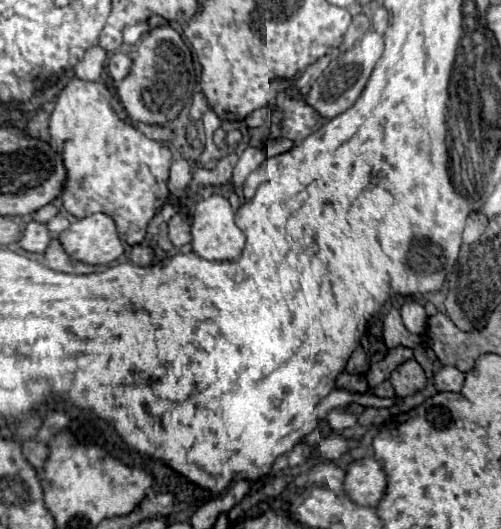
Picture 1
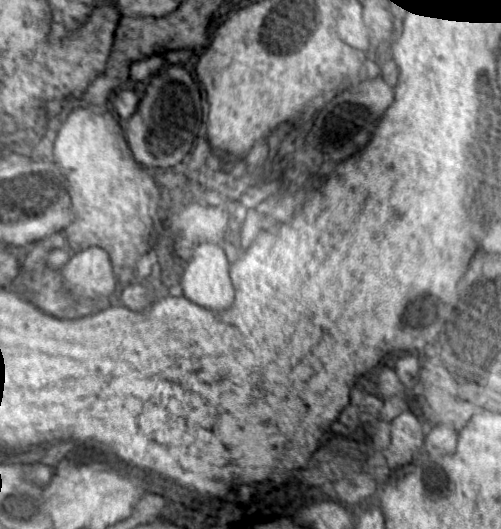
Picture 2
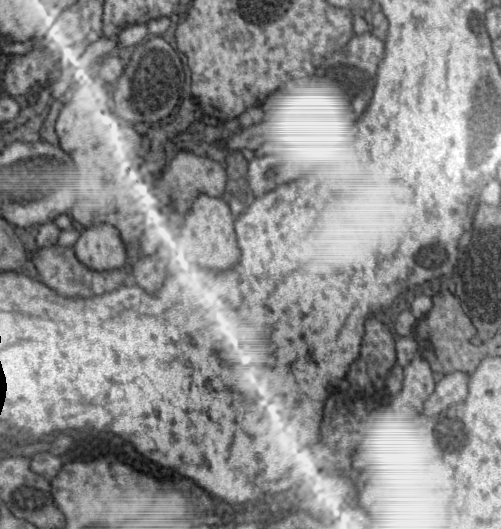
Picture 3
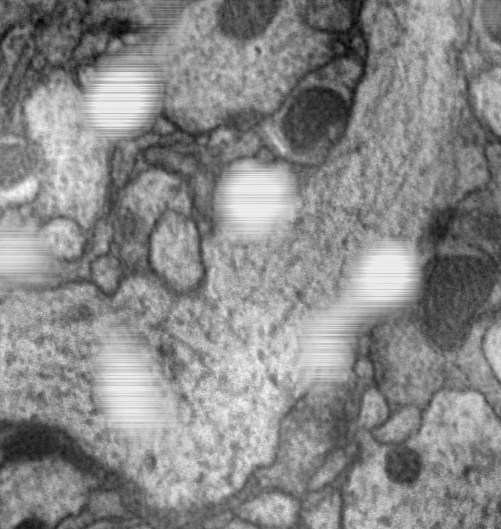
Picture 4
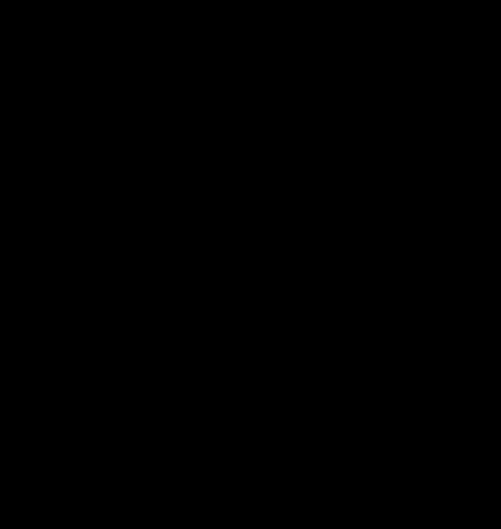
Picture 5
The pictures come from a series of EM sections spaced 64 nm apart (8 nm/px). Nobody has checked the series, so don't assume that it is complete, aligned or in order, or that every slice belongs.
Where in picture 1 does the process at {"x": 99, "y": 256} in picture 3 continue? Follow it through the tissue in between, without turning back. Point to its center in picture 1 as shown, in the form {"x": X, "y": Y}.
{"x": 90, "y": 240}

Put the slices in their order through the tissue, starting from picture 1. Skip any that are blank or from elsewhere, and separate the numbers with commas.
1, 2, 3, 4

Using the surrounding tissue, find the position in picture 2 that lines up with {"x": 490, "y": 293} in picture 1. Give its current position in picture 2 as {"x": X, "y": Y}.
{"x": 488, "y": 342}

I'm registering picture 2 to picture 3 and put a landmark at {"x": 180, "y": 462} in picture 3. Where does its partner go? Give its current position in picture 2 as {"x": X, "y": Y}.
{"x": 154, "y": 465}

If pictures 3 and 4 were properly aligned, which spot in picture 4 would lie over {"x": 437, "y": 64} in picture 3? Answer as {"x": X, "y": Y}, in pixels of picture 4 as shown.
{"x": 411, "y": 92}

